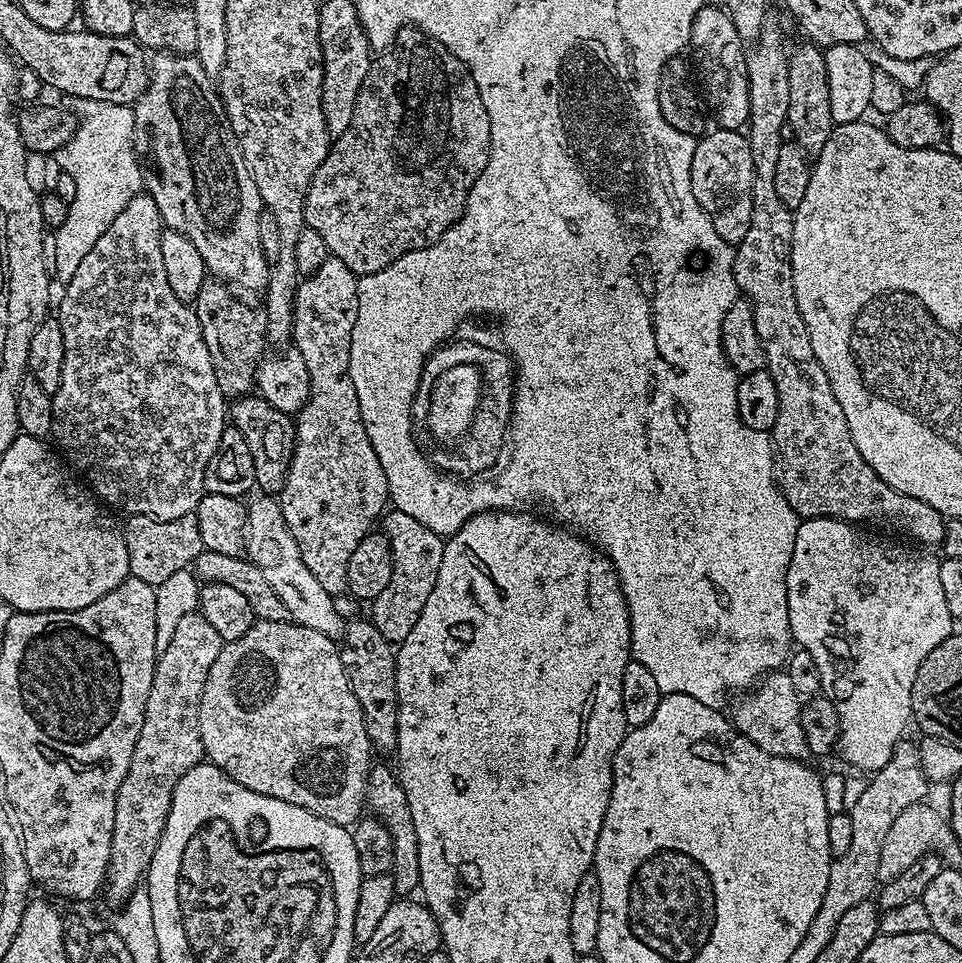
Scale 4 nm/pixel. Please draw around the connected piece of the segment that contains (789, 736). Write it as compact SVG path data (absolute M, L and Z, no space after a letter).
M777 670L763 677L751 691L740 698L736 709L730 712L730 719L742 735L754 742L754 746L766 750L766 754L787 760L809 759L806 734L802 734L800 721L802 697L794 690L794 682L790 682L787 671Z

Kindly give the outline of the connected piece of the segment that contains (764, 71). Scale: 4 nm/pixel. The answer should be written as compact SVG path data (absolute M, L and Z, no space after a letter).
M765 26L760 39L751 45L747 53L748 89L750 90L750 114L746 125L746 135L750 142L750 159L754 161L754 182L750 186L750 230L746 230L746 238L735 245L734 266L732 273L736 279L739 295L752 303L754 310L754 327L758 330L758 338L764 351L764 368L774 378L774 386L778 388L778 418L774 422L772 443L775 455L778 457L778 483L786 502L801 518L825 516L831 520L847 520L849 524L872 528L885 528L888 532L897 532L900 536L909 536L916 546L940 546L944 543L945 517L940 515L934 506L922 502L918 498L910 498L898 490L894 490L858 454L858 446L850 438L850 430L846 426L846 414L842 414L842 406L838 406L838 398L834 398L834 390L830 386L830 378L826 378L826 370L814 358L814 346L810 346L810 334L806 330L806 322L798 310L798 302L794 292L790 292L792 281L792 217L793 209L782 206L774 187L778 150L786 142L786 125L790 110L790 78L788 77L789 53L784 52L780 45L780 32L772 26Z

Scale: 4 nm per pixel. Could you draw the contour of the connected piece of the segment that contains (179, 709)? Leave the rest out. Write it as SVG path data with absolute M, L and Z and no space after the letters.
M197 610L178 622L170 643L159 649L142 730L130 758L130 770L126 770L122 786L118 786L114 806L114 834L110 842L106 892L108 888L109 894L118 902L127 900L148 875L154 850L158 850L170 814L170 802L178 778L205 759L200 733L202 690L206 690L206 674L210 674L210 666L214 666L214 658L218 658L225 643L218 638L214 626L210 626Z

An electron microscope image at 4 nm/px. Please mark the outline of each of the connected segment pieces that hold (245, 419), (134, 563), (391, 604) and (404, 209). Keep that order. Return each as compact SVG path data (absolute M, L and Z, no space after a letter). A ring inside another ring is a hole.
M259 394L235 397L230 404L230 424L237 428L250 446L250 455L254 457L256 488L264 494L279 493L288 464L292 461L292 452L296 448L296 425L293 417L282 410L274 410Z
M195 515L156 520L152 516L128 516L123 521L126 554L130 558L131 576L153 586L166 582L178 570L195 565L198 554L204 551L202 534ZM126 521L126 522L125 522Z
M395 510L385 511L382 517L382 531L390 542L394 574L390 574L386 590L382 590L382 594L378 594L378 598L371 601L370 619L378 634L382 634L382 638L386 638L394 646L399 646L406 634L414 630L414 622L418 622L418 614L422 614L422 606L426 606L430 590L434 590L438 566L442 566L445 537L434 534L434 530L422 526L422 522L410 518L410 514Z
M409 26L401 28L395 44L385 47L381 52L384 53L381 56L379 53L373 59L370 70L358 90L358 102L354 102L354 118L350 118L350 126L346 126L344 133L331 141L322 166L318 166L310 182L304 207L305 225L318 230L318 234L322 234L322 242L326 242L329 253L338 257L358 278L381 272L404 254L428 248L432 243L438 242L438 238L446 234L450 225L460 221L470 190L474 182L478 182L482 170L486 170L490 154L490 118L486 114L486 106L482 106L478 86L474 86L474 78L468 72L468 68L458 58L454 58L454 54L450 54L450 50L442 46L442 42L426 35L420 28Z

